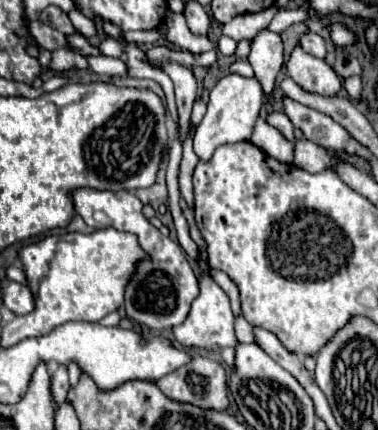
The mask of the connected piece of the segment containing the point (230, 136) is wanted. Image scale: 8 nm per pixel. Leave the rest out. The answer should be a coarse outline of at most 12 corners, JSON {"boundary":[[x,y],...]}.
{"boundary":[[257,76],[221,78],[193,138],[217,146],[249,140],[263,106]]}

